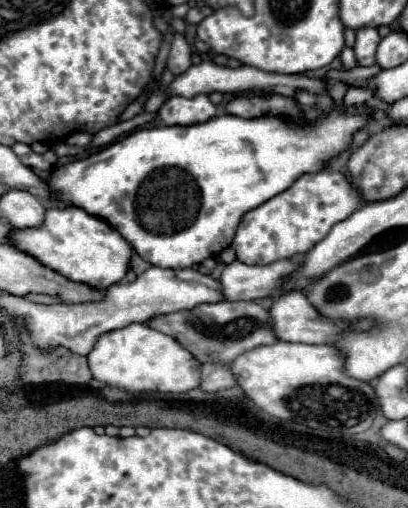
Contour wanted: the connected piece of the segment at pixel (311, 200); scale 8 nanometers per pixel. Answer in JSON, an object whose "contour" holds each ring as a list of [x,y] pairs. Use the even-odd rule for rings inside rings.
{"contour":[[[325,168],[315,174],[303,174],[291,188],[269,198],[241,218],[231,248],[235,250],[237,260],[245,264],[271,264],[275,260],[295,258],[307,254],[311,246],[329,234],[335,222],[349,218],[359,206],[363,206],[359,192],[341,172]]]}

